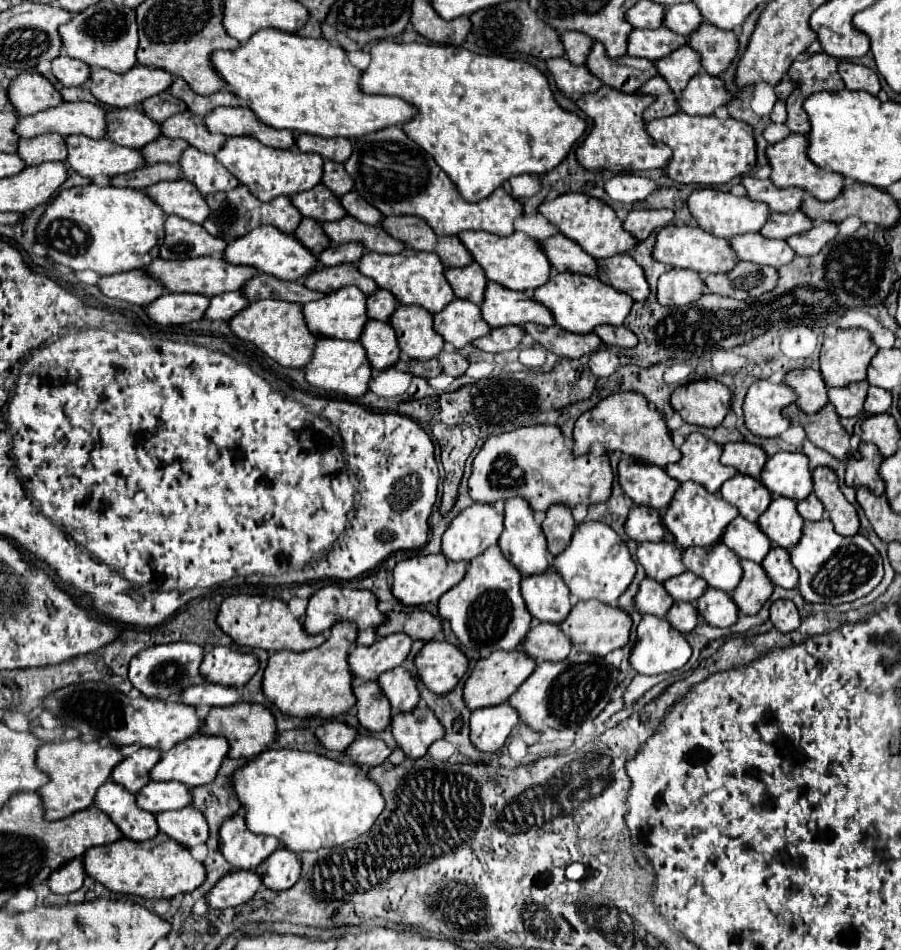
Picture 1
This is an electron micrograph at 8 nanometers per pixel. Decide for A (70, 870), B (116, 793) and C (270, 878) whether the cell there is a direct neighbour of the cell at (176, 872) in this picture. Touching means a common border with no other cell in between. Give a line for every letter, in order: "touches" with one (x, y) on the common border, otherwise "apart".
A: touches (84, 866)
B: touches (140, 841)
C: apart

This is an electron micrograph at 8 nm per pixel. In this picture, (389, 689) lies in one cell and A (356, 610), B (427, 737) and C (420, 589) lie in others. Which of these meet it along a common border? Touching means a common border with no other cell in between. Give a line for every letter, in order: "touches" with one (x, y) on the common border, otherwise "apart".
A: apart
B: touches (405, 712)
C: apart

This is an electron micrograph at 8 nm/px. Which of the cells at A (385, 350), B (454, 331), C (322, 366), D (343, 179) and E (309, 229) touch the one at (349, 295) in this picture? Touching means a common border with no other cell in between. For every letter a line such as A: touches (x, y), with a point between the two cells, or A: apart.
A: touches (362, 329)
B: apart
C: touches (337, 338)
D: apart
E: apart

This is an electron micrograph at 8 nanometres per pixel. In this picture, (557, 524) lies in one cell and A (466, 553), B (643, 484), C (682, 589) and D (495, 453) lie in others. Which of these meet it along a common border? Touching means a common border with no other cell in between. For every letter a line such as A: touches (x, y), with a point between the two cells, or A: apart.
A: apart
B: apart
C: apart
D: touches (559, 502)

